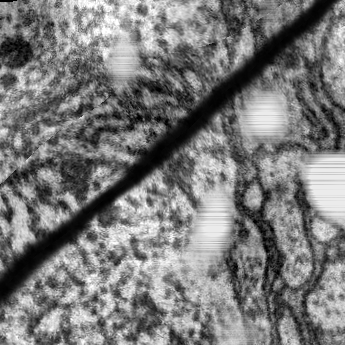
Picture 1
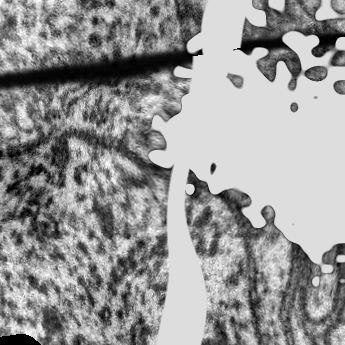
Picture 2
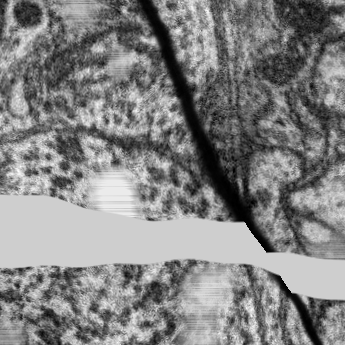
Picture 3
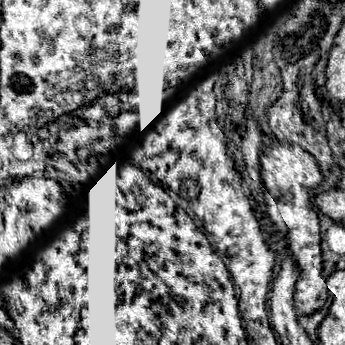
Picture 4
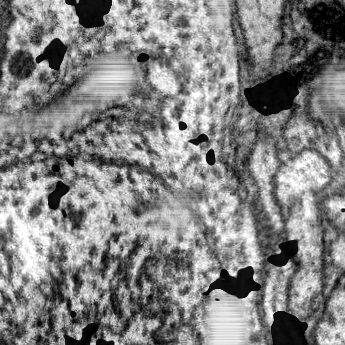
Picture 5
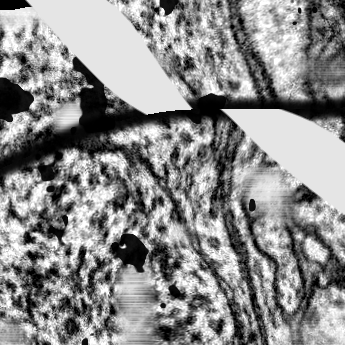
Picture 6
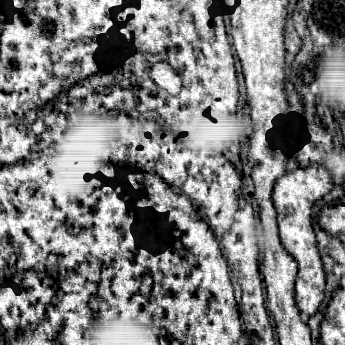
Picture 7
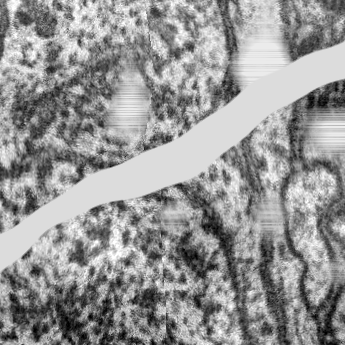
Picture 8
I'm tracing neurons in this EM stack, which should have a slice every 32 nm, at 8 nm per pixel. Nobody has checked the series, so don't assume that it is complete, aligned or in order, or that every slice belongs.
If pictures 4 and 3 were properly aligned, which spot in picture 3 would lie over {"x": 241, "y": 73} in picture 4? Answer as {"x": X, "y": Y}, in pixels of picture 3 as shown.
{"x": 229, "y": 87}

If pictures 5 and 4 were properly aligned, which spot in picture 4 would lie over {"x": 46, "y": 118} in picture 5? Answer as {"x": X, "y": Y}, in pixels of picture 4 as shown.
{"x": 56, "y": 133}

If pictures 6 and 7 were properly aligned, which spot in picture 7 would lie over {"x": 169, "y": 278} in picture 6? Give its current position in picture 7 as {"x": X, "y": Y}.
{"x": 188, "y": 278}

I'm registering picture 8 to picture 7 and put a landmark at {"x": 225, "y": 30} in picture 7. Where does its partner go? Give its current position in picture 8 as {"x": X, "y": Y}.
{"x": 217, "y": 0}

